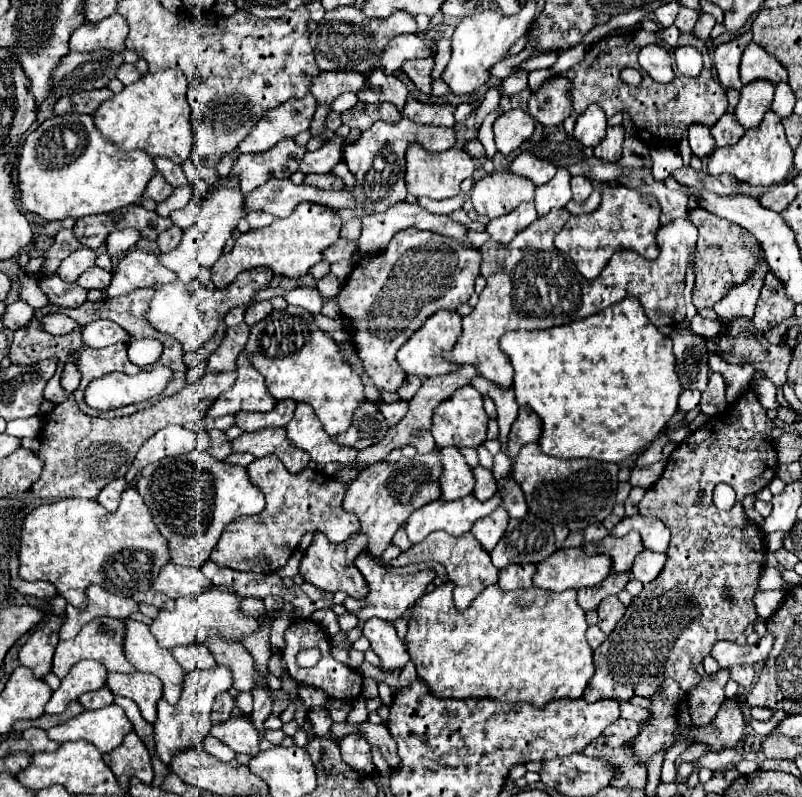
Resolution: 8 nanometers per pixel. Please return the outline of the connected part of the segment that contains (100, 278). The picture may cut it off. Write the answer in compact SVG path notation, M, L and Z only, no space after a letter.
M93 266L87 272L83 272L83 276L79 276L77 284L85 290L105 290L111 284L111 274Z

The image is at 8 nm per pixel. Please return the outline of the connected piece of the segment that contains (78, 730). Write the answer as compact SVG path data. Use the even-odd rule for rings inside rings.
M109 704L99 710L81 712L79 716L49 728L47 736L59 744L85 740L99 748L99 752L111 752L123 742L125 734L131 730L133 726L125 716L123 708L117 704Z

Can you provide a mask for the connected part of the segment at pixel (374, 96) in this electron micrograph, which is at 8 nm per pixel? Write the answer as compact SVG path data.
M373 70L369 76L369 84L367 88L363 88L357 98L361 102L367 104L375 104L375 102L391 102L399 112L403 110L405 102L407 102L407 88L405 84L395 78L395 76L385 76L379 70Z

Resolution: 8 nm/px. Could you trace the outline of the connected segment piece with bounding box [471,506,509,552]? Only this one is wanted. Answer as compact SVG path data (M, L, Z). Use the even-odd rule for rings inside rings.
M499 506L489 516L481 518L479 522L475 522L475 526L471 528L471 534L479 540L479 544L483 546L483 550L491 552L495 548L495 544L501 540L503 532L507 528L507 522L509 522L509 516Z

